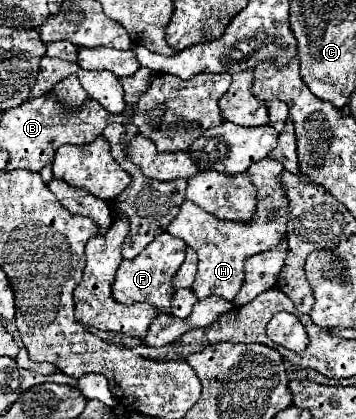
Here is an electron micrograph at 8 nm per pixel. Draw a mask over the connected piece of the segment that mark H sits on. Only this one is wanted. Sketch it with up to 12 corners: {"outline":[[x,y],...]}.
{"outline":[[270,157],[248,173],[256,217],[222,221],[192,201],[168,225],[198,253],[198,299],[232,301],[244,261],[286,237],[288,199]]}

